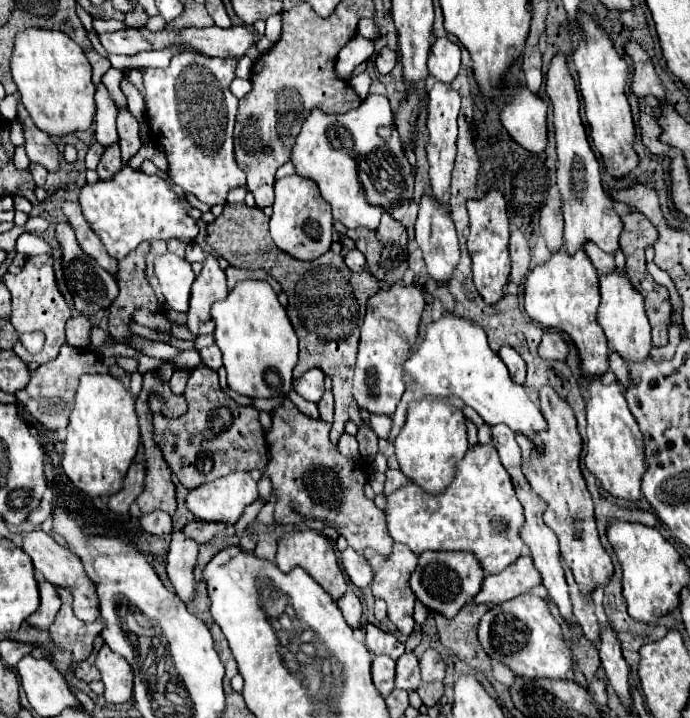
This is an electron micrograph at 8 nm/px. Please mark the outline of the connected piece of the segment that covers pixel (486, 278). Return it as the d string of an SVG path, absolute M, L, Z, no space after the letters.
M491 189L481 199L467 201L469 215L469 235L467 248L473 261L473 283L485 303L497 303L503 297L503 287L509 281L511 261L509 261L509 217L503 193Z

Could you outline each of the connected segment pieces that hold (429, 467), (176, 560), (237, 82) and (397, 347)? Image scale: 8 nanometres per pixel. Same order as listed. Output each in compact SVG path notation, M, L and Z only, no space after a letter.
M421 399L413 401L407 411L407 421L401 433L395 439L395 455L399 459L401 471L421 489L425 489L431 495L439 495L447 489L447 485L453 481L457 463L463 459L463 455L469 449L467 443L467 431L463 425L465 417L461 409L455 409L453 405L435 399Z
M173 531L171 537L173 539L167 555L167 575L175 585L175 591L181 597L181 601L187 603L193 599L195 591L193 569L197 563L199 545L193 539L189 539L183 531Z
M235 77L235 79L233 79L233 83L231 83L231 93L233 93L237 99L241 99L247 91L251 90L251 87L251 80Z
M379 281L379 293L369 299L365 321L361 325L359 357L353 379L353 395L361 409L379 415L395 413L397 403L407 389L403 363L409 359L411 347L417 341L423 307L423 293L415 283L405 285L403 281L397 281L389 285L385 281Z

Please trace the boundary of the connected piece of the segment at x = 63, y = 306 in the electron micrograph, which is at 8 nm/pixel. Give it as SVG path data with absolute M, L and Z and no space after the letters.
M31 255L25 259L23 269L17 275L5 273L3 277L5 287L11 293L11 317L9 321L13 323L13 327L19 333L33 333L33 331L41 331L45 335L45 345L41 349L41 353L31 355L23 345L15 345L15 353L25 361L37 361L37 363L45 363L51 361L59 355L59 347L65 343L65 323L71 317L71 307L67 305L67 301L63 299L57 281L55 281L55 271L53 271L53 255Z

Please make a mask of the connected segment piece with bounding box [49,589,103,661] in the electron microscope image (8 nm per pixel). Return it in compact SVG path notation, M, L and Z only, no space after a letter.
M59 589L59 595L61 595L63 605L49 629L53 643L57 647L69 649L73 661L83 661L91 655L93 639L101 633L103 625L99 621L83 623L81 619L77 619L73 615L73 607L71 607L71 603L73 603L71 593L67 593L65 589Z

